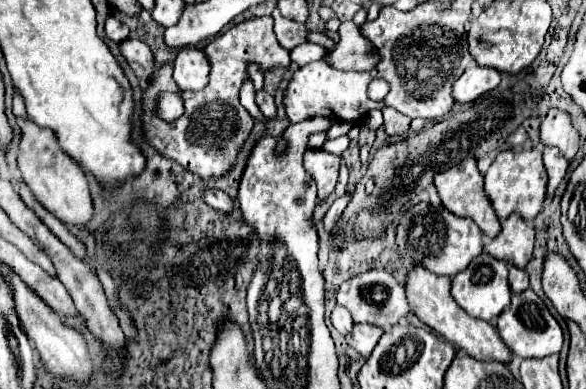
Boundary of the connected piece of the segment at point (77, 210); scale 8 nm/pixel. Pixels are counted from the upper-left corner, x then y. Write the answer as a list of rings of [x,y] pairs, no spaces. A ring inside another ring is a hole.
[[[17,117],[17,125],[21,129],[21,141],[19,141],[19,171],[23,175],[23,181],[33,191],[37,201],[51,211],[55,217],[63,219],[69,225],[79,227],[81,239],[85,241],[89,237],[89,231],[85,229],[85,223],[93,215],[93,197],[89,189],[87,175],[79,167],[77,161],[73,161],[57,143],[55,131],[47,127],[35,125],[31,119]]]

